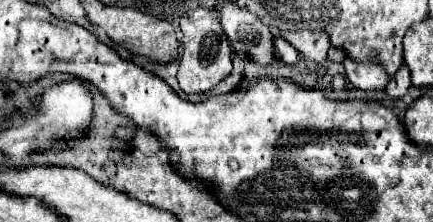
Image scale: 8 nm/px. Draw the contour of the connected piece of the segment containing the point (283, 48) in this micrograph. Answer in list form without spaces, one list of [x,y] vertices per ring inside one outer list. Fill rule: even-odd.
[[[276,37],[276,53],[278,53],[278,57],[284,61],[284,63],[296,63],[298,61],[298,51],[288,43],[288,41],[284,41],[284,39],[280,39],[280,37]]]

